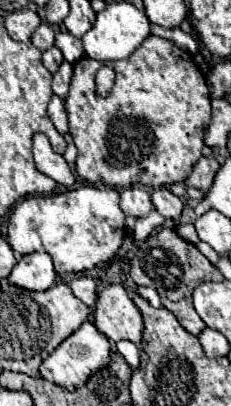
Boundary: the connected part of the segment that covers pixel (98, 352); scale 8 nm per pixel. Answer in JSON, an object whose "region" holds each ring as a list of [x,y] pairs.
{"region":[[[85,322],[77,332],[73,332],[69,338],[65,338],[43,362],[41,362],[41,376],[57,386],[63,388],[77,388],[85,384],[85,380],[97,372],[97,368],[103,368],[109,364],[109,340],[97,332],[97,328],[91,322]]]}

